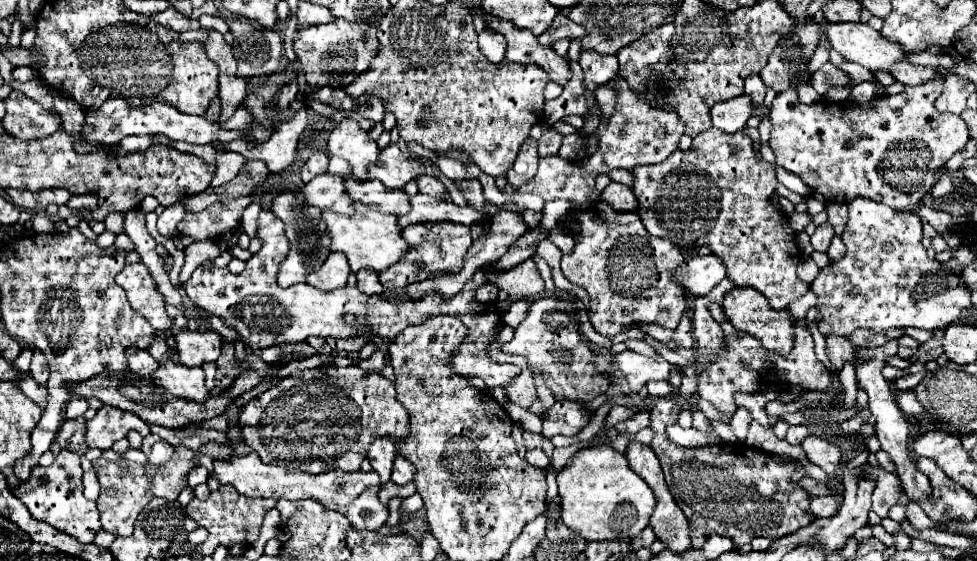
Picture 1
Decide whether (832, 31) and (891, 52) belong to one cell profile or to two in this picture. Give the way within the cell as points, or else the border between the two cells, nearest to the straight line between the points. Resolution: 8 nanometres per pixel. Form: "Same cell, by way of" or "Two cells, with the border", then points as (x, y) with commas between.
Same cell, by way of (861, 42)

